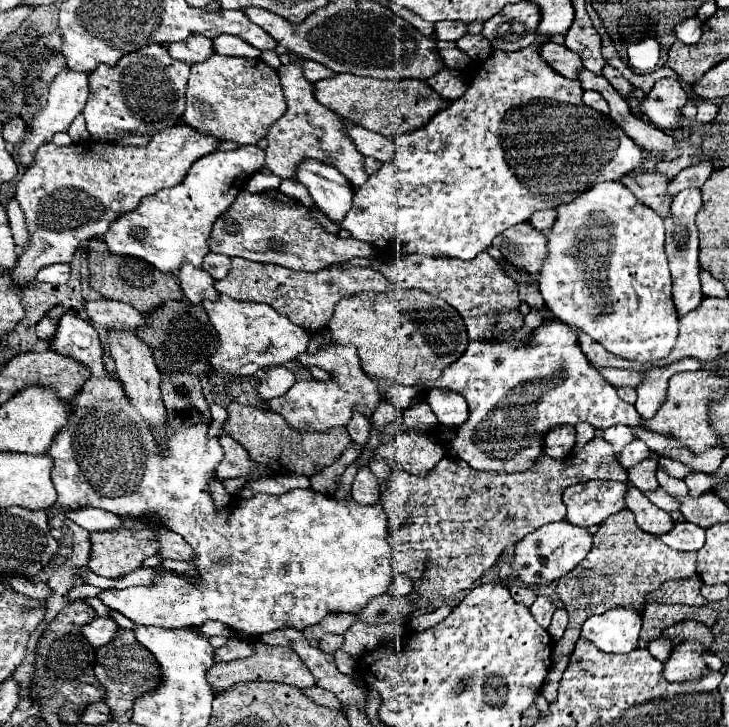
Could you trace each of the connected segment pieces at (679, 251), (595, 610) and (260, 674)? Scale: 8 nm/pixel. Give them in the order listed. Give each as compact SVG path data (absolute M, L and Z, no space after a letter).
M686 188L678 192L670 206L670 216L664 218L666 226L666 256L672 272L672 298L674 306L678 310L678 316L688 314L690 310L696 310L702 302L702 290L700 290L700 264L698 264L698 228L694 224L696 210L702 208L702 192L700 188Z
M620 510L610 518L606 518L598 526L598 532L592 534L592 550L588 552L588 556L556 584L556 594L564 602L570 622L564 636L556 642L558 646L554 646L552 668L544 682L544 698L548 702L556 698L560 674L568 664L574 644L580 638L582 622L588 620L588 616L604 614L606 610L616 606L642 610L646 594L658 590L666 580L692 578L694 574L696 574L696 552L680 552L662 546L662 542L654 534L648 534L636 526L634 514L630 510Z
M256 642L256 652L250 658L244 660L232 660L232 662L220 662L212 666L208 672L208 682L214 690L224 690L236 682L254 682L254 680L264 680L264 682L282 682L282 684L292 684L296 688L308 688L314 686L314 676L310 674L308 666L298 658L296 652L284 648L284 646L268 646L264 642Z

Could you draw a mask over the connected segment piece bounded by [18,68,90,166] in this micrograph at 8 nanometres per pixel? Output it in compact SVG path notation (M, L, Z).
M64 68L52 82L50 82L50 88L48 88L48 98L46 98L46 106L34 114L32 122L30 122L30 128L32 128L32 134L28 134L22 144L18 146L18 160L24 164L24 166L30 166L34 162L34 154L38 150L38 146L50 142L52 134L56 132L66 132L70 122L82 112L84 108L84 102L90 94L90 88L88 88L88 78L90 74L88 72L76 72L76 70L70 70L70 68Z

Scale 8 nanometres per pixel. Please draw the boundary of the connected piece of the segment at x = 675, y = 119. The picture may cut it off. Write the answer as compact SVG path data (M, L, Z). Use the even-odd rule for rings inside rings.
M674 78L658 80L640 102L640 112L660 130L678 130L682 106L688 102L686 92Z

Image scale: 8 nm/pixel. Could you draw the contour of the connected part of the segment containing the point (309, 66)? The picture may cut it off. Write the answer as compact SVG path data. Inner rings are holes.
M290 56L290 60L300 64L302 72L304 72L304 78L306 78L306 80L310 80L310 82L318 82L318 80L324 80L324 78L334 76L334 74L332 74L332 70L328 70L326 66L322 66L322 64L318 64L318 62L314 62L314 60L304 60L304 58L300 58L300 56Z

